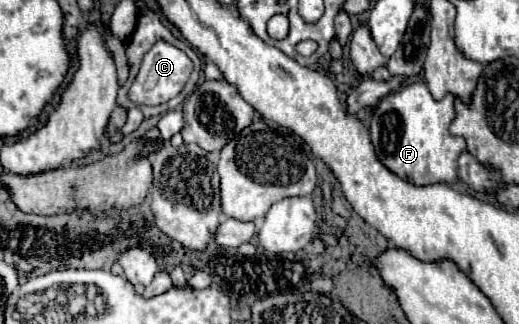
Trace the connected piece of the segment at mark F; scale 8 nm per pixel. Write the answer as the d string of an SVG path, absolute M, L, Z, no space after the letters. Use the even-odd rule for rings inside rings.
M423 81L407 83L397 91L391 91L375 107L369 127L375 155L391 173L413 185L457 183L457 159L465 151L465 141L449 133L453 119L453 97L433 101L433 95Z

